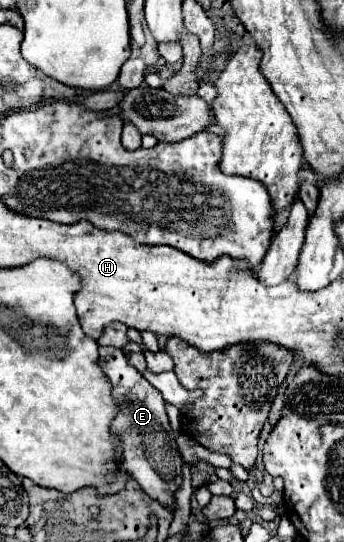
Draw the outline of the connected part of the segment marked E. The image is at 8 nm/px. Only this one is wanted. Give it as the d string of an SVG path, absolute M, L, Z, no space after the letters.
M101 347L99 365L113 385L113 397L119 403L119 413L113 421L113 433L123 443L123 467L141 485L141 489L161 505L177 509L175 491L183 481L183 461L177 451L175 435L171 431L163 395L127 361L121 349Z

